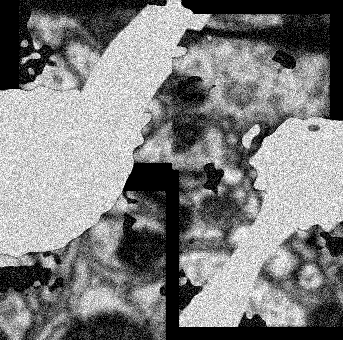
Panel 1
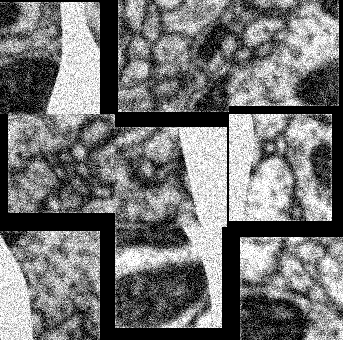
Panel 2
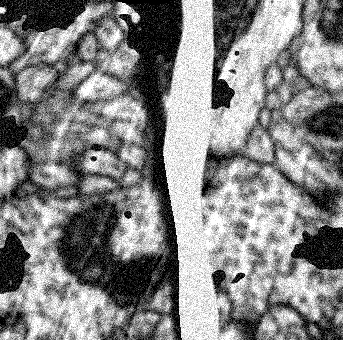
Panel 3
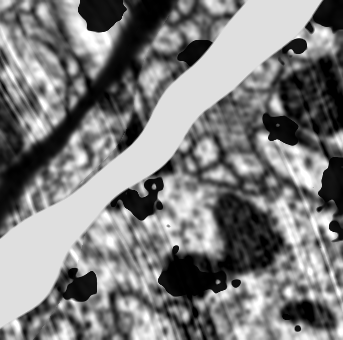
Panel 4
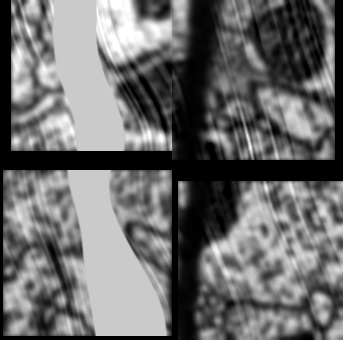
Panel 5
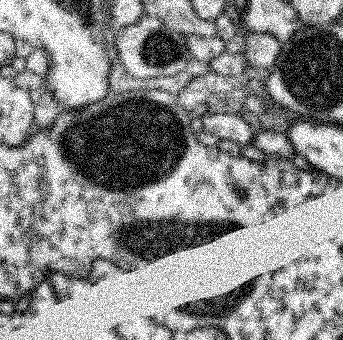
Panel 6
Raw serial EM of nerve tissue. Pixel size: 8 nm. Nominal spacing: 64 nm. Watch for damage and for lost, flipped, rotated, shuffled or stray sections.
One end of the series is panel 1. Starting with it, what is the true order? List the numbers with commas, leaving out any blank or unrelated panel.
1, 2, 6, 5, 3, 4

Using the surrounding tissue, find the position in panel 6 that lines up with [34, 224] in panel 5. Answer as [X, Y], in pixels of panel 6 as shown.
[49, 260]

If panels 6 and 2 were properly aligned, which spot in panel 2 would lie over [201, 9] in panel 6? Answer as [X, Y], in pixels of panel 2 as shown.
[179, 3]

